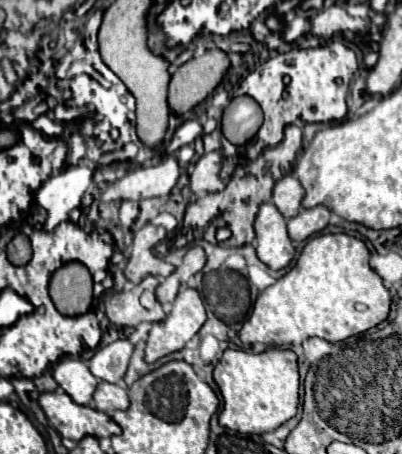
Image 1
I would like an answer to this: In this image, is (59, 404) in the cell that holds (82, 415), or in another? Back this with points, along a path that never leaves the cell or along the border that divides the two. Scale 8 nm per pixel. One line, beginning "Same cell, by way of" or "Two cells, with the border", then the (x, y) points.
Same cell, by way of (72, 415)

